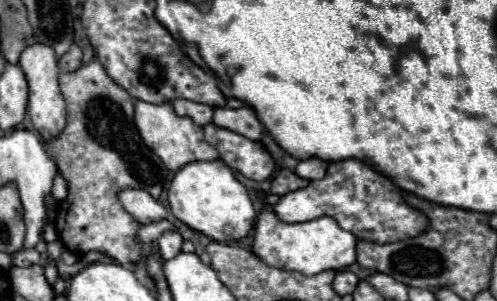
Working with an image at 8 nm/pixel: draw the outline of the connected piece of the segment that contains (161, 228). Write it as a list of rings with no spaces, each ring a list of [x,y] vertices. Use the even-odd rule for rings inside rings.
[[[162,219],[158,223],[154,221],[150,225],[140,225],[138,231],[136,231],[136,241],[138,243],[152,243],[152,241],[156,241],[168,229],[176,229],[168,219]]]

